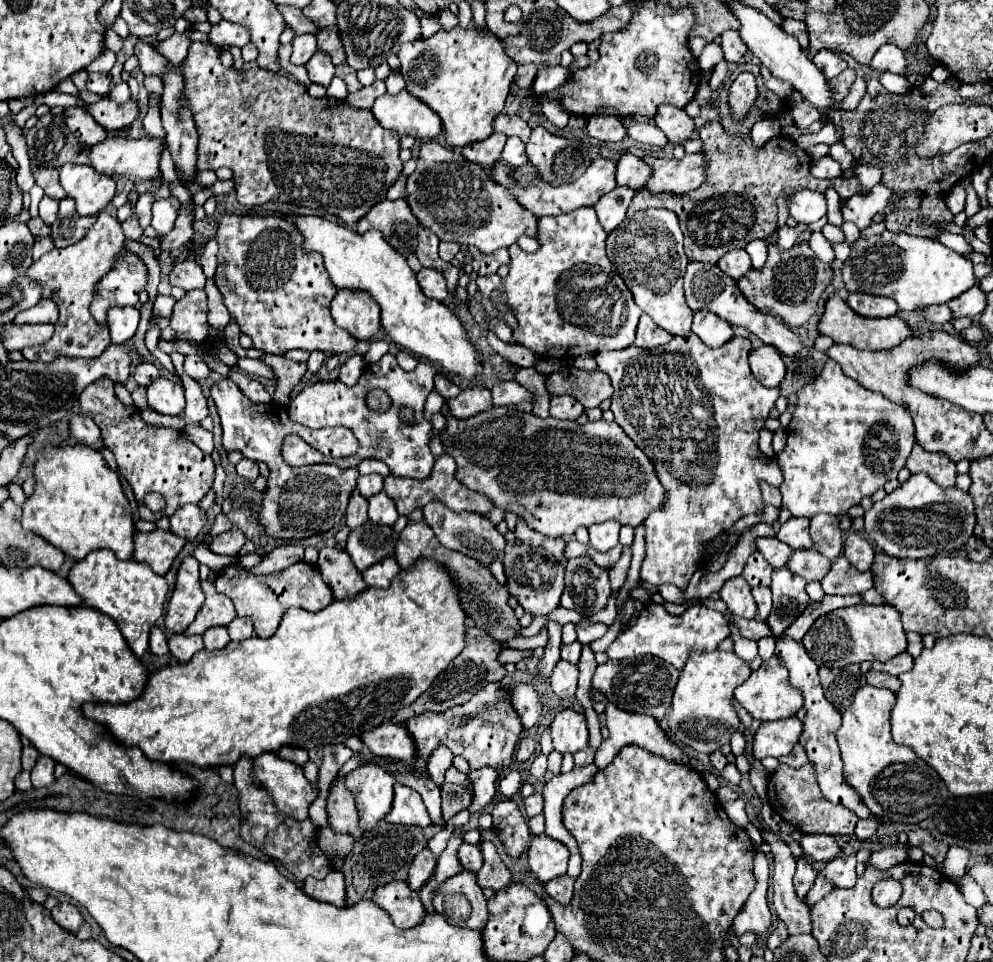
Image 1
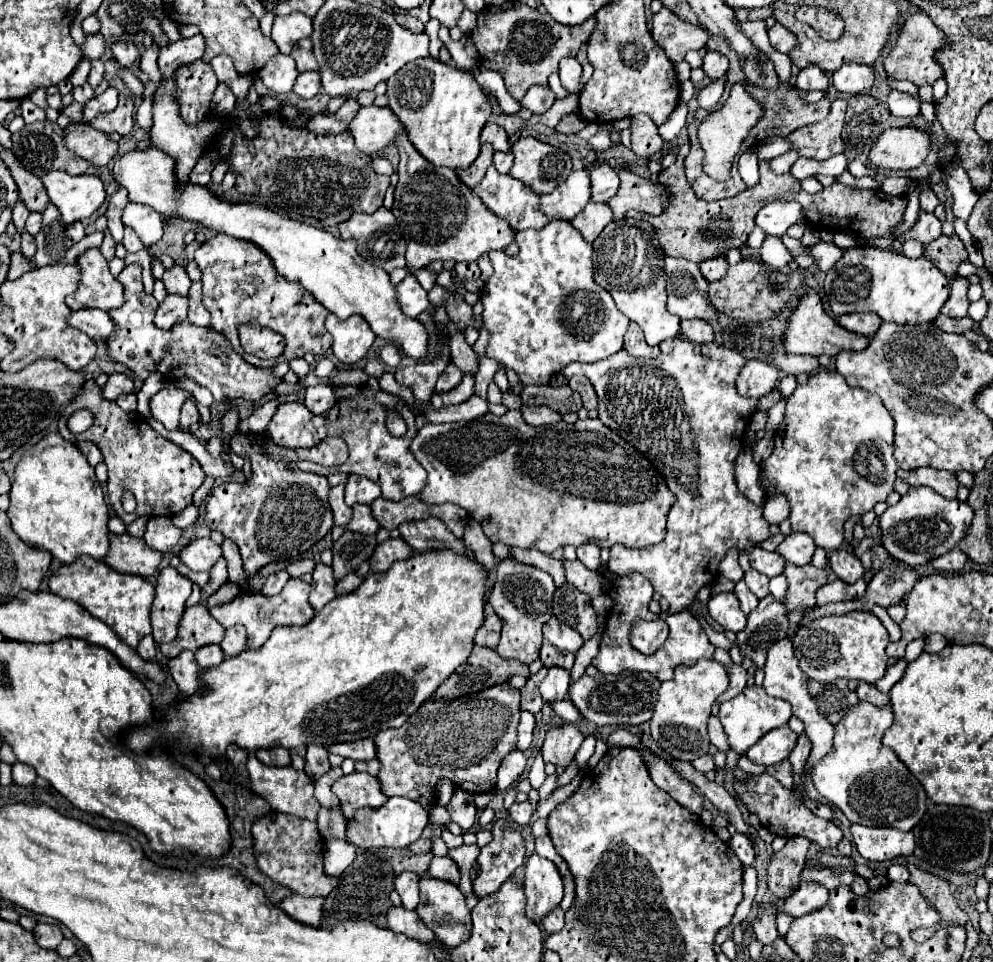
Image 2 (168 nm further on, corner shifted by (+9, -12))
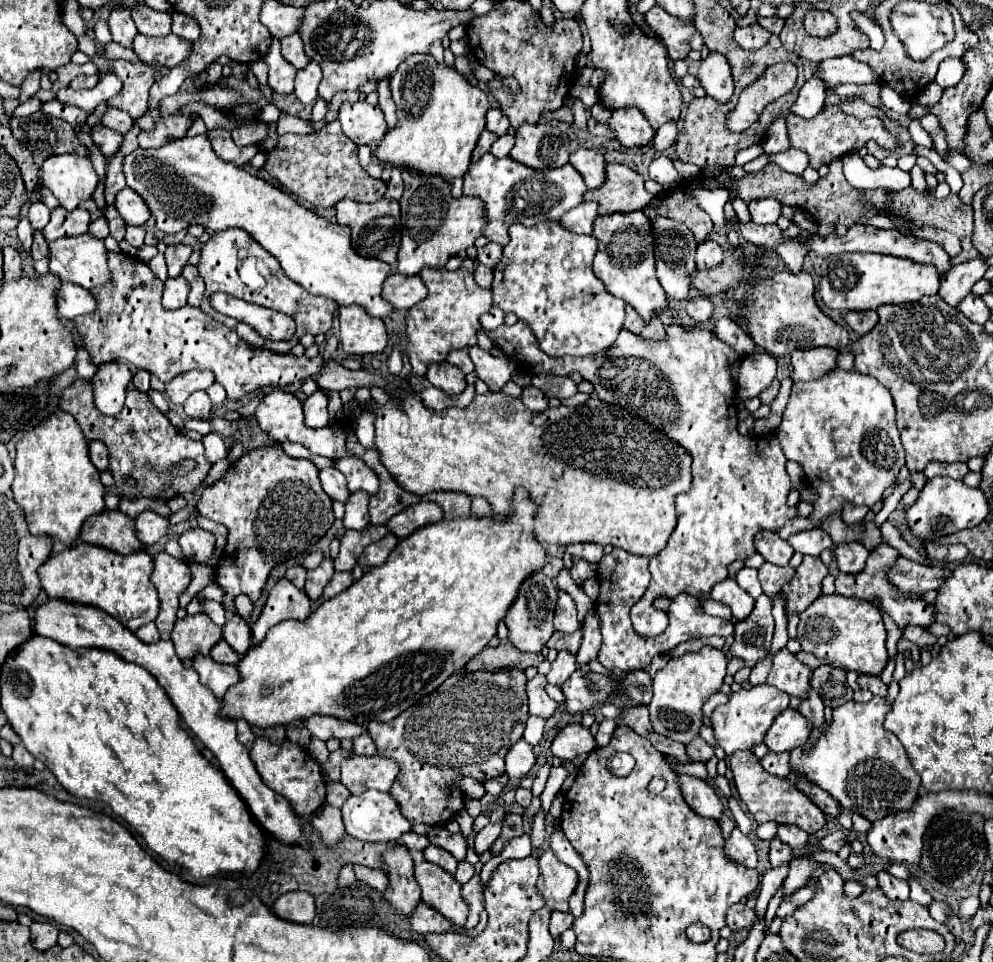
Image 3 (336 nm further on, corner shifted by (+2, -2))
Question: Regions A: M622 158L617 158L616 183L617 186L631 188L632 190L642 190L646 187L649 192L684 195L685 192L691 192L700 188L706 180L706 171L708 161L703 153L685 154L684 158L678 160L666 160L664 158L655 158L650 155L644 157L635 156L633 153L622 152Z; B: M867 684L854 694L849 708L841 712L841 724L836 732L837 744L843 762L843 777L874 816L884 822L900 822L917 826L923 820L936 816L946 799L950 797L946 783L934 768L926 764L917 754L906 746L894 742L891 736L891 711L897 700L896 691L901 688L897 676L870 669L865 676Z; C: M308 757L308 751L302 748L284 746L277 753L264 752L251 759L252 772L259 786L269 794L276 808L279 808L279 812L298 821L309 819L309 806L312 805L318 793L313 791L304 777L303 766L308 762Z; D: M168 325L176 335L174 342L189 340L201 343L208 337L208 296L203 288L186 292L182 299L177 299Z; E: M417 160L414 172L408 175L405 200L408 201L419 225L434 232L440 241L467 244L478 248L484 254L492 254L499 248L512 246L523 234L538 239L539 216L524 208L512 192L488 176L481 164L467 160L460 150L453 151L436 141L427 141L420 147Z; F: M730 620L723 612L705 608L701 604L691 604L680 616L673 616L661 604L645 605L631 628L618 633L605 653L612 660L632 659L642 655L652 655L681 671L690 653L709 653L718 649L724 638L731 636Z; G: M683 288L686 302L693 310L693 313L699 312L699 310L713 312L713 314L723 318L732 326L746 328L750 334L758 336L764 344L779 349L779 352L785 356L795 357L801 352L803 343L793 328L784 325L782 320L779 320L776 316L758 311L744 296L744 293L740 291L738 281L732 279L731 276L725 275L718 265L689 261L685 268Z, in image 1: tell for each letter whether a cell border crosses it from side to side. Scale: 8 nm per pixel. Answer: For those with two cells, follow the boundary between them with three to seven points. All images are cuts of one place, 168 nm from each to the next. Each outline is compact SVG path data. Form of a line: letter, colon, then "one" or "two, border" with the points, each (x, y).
A: two, border (643, 157), (643, 160), (652, 170), (645, 186)
B: two, border (867, 684), (880, 688), (883, 687), (895, 693)
C: two, border (277, 753), (282, 759), (290, 760), (302, 767)
D: one
E: one
F: one
G: one

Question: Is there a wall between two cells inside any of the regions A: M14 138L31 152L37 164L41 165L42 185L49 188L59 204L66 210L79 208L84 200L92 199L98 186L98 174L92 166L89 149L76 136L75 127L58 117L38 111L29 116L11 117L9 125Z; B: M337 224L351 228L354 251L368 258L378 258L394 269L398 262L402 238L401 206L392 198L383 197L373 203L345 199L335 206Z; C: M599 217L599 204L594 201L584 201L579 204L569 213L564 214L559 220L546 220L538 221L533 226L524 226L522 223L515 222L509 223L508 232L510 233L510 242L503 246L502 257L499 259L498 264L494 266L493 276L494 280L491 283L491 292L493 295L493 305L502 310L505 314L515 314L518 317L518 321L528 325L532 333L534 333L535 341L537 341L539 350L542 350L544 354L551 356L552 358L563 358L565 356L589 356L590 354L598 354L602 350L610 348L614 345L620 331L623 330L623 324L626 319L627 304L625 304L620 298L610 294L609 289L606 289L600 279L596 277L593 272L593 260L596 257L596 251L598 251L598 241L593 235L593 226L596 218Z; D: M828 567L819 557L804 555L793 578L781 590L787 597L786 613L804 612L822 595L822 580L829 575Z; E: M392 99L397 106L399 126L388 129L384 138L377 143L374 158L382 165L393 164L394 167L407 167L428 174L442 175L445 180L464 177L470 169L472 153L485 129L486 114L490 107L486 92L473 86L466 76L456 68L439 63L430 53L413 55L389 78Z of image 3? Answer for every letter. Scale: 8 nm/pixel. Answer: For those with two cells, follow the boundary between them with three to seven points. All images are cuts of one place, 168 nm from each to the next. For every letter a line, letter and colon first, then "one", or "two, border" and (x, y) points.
A: two, border (88, 157), (76, 153), (56, 154), (48, 157), (41, 165)
B: one
C: two, border (558, 221), (575, 233), (592, 235)
D: one
E: one

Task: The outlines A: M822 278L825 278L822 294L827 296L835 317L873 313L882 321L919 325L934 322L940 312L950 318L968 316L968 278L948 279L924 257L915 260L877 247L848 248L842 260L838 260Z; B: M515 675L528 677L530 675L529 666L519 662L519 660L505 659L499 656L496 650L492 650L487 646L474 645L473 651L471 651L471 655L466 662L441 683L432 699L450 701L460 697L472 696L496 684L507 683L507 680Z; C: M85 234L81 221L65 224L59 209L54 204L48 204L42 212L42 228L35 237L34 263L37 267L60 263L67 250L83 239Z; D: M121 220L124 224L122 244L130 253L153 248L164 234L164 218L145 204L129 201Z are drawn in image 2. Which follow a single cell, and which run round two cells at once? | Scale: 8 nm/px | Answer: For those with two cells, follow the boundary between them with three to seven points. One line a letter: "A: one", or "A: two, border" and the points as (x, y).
A: two, border (950, 279), (949, 295), (941, 306), (941, 311)
B: one
C: one
D: two, border (124, 227), (130, 227), (145, 247)

